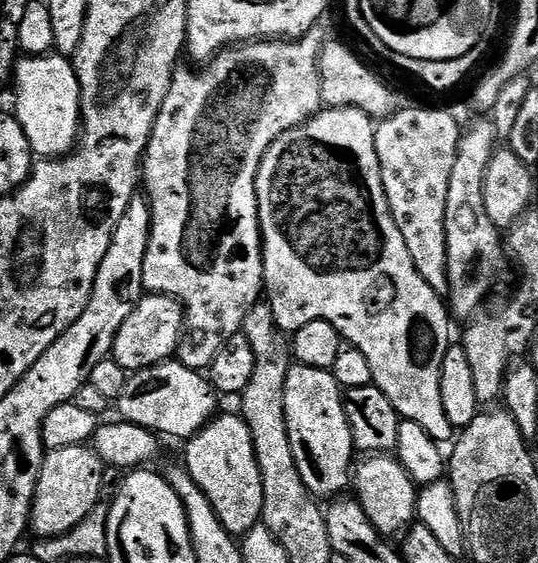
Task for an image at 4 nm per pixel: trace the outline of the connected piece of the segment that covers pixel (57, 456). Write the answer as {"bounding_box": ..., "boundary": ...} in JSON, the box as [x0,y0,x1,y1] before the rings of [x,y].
{"bounding_box":[29,445,105,539],"boundary":[[[89,445],[48,450],[41,464],[33,506],[29,512],[31,533],[34,533],[32,536],[37,539],[58,537],[87,519],[91,507],[102,504],[101,488],[105,485],[105,472],[105,462],[97,450]]]}

